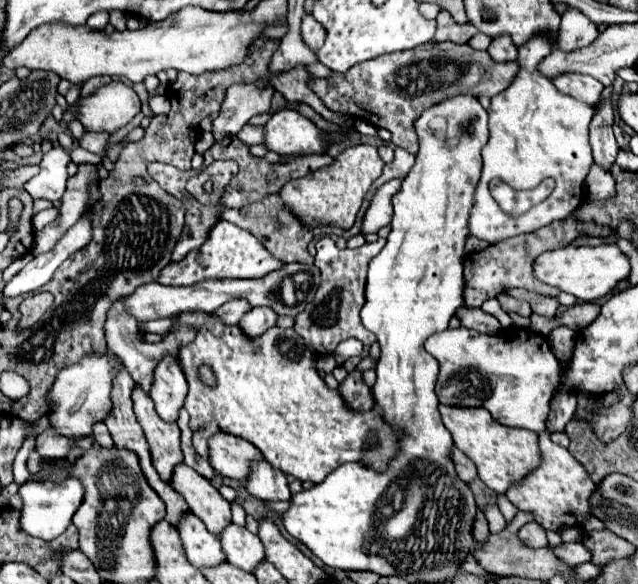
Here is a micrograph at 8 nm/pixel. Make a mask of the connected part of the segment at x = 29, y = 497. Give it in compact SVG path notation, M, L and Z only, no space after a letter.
M68 477L58 481L28 481L20 485L18 495L24 501L22 519L20 519L20 525L24 527L24 531L32 537L52 541L58 535L62 535L66 527L72 523L72 515L78 511L78 507L84 501L84 487L78 477Z

